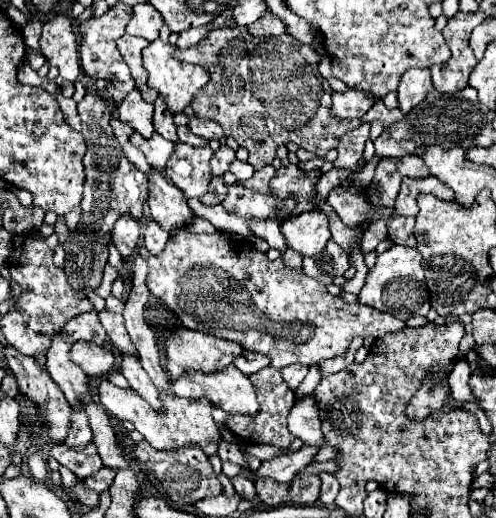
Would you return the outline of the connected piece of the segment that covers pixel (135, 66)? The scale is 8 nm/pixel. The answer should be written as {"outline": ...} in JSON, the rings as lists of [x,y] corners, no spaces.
{"outline":[[[123,35],[121,39],[117,39],[117,47],[119,53],[123,55],[125,63],[129,65],[131,77],[135,79],[135,87],[141,91],[141,95],[147,101],[147,77],[145,77],[145,67],[141,65],[141,51],[147,45],[147,41],[143,37],[133,37],[133,35]]]}

